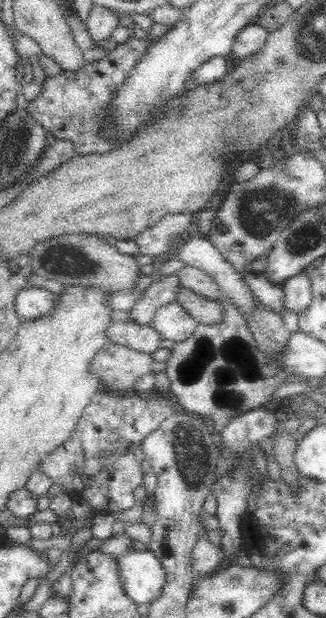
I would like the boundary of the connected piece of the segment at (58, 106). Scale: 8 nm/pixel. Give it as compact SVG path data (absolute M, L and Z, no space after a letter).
M129 38L123 44L112 44L107 48L106 56L98 62L87 63L87 65L78 72L61 71L54 77L46 77L44 88L38 96L28 103L27 112L30 113L32 120L36 121L46 132L50 139L68 140L73 144L74 154L86 155L92 153L101 153L111 151L119 147L124 142L118 144L106 144L97 138L97 126L105 117L105 108L112 100L112 96L118 92L119 86L123 83L130 69L138 62L138 59L146 50L147 43L141 38Z

